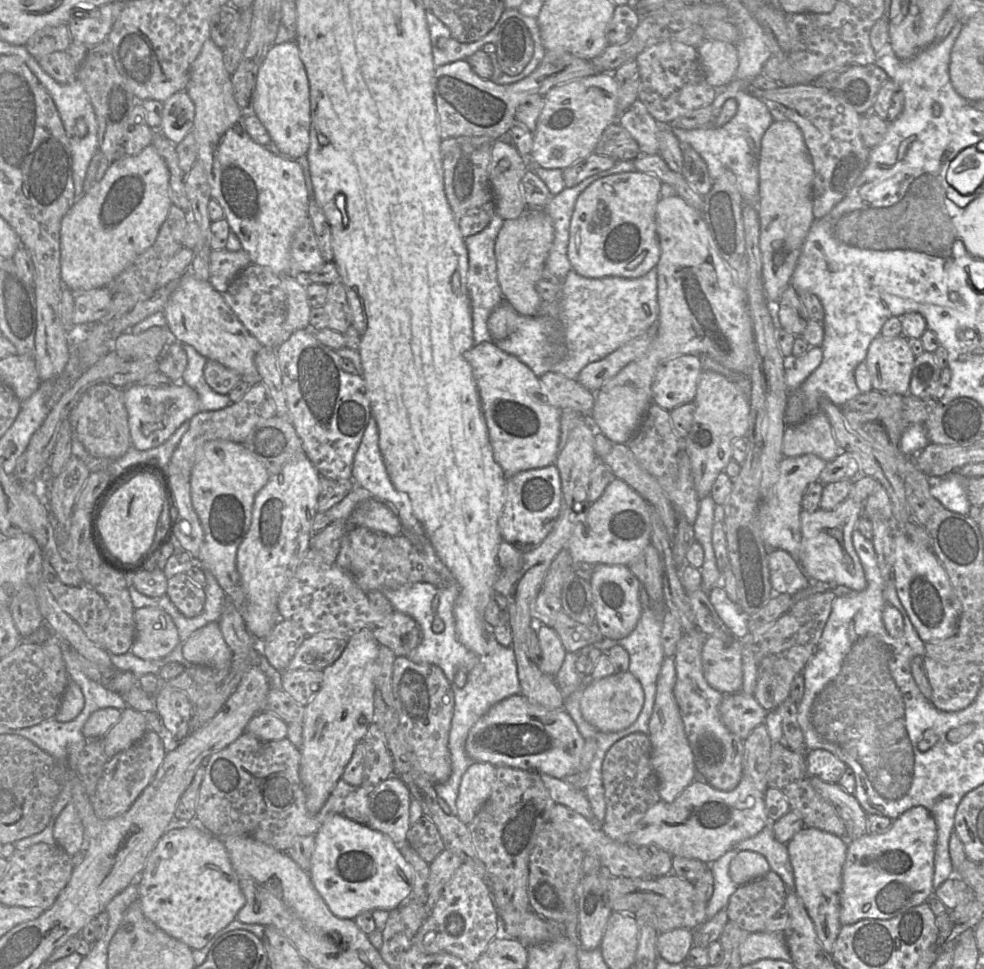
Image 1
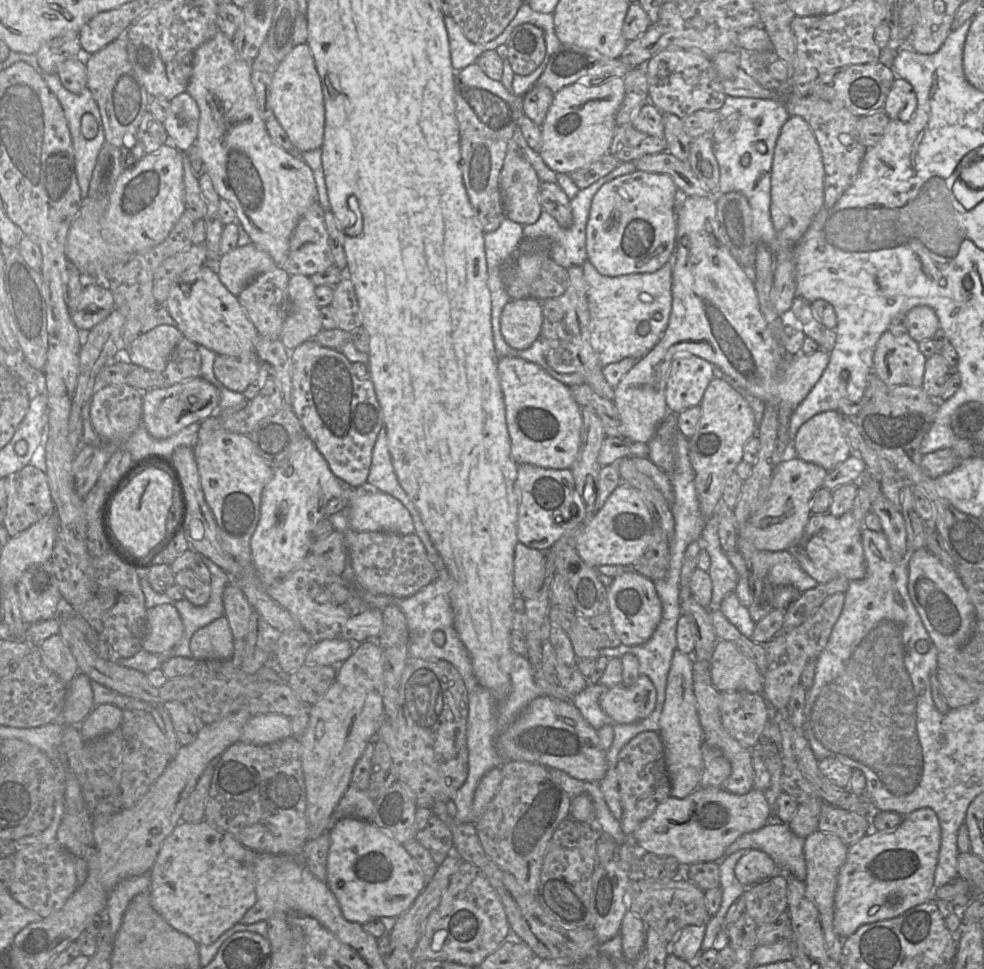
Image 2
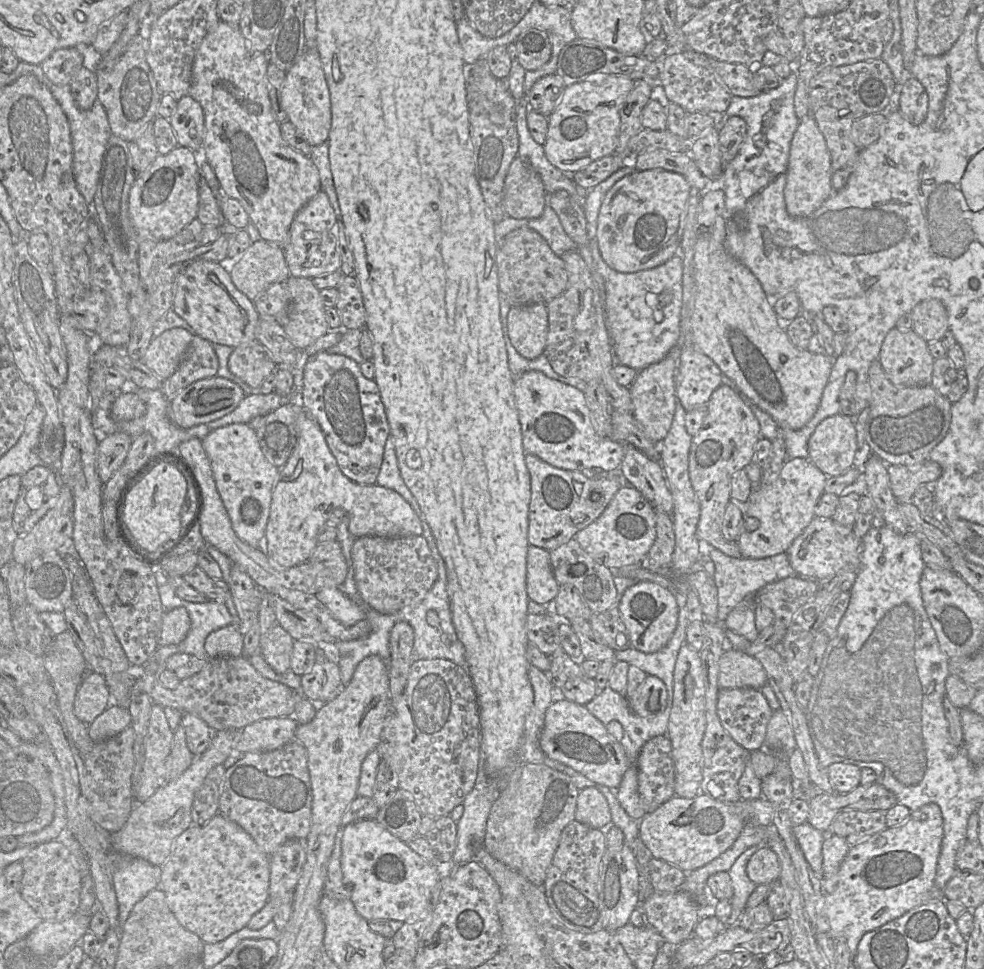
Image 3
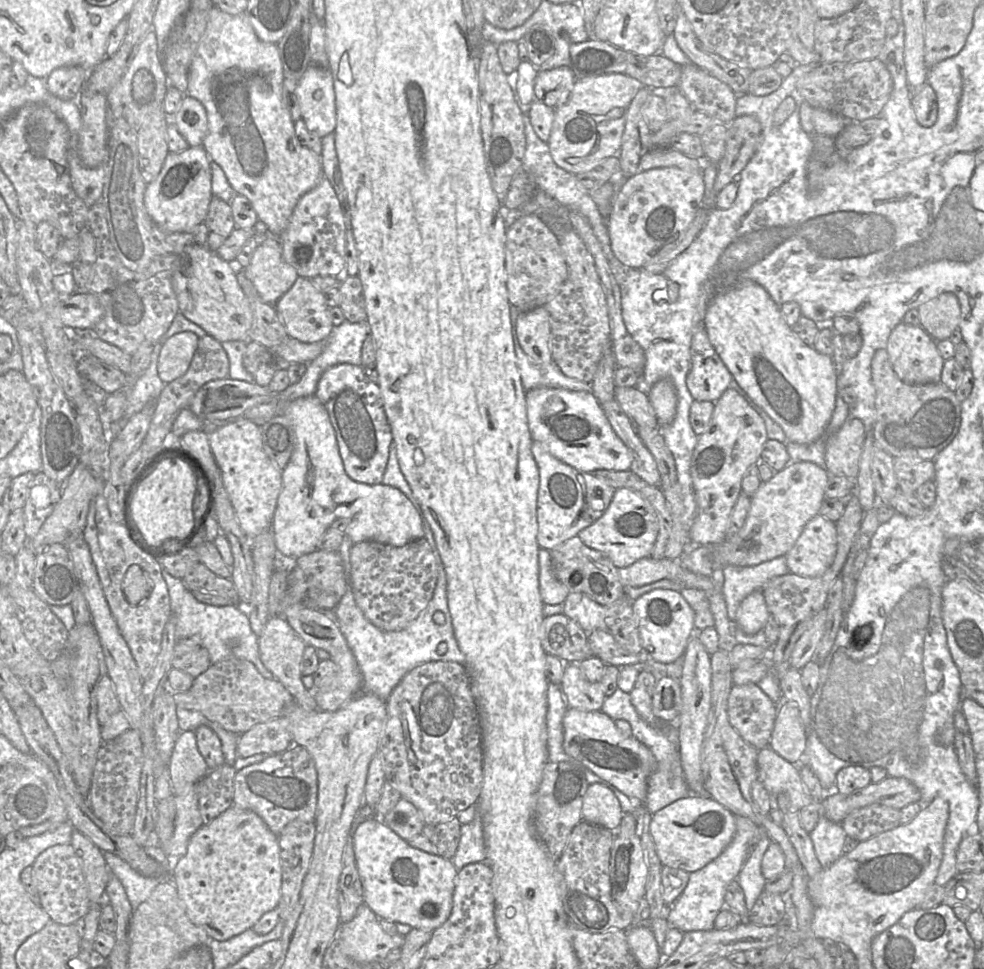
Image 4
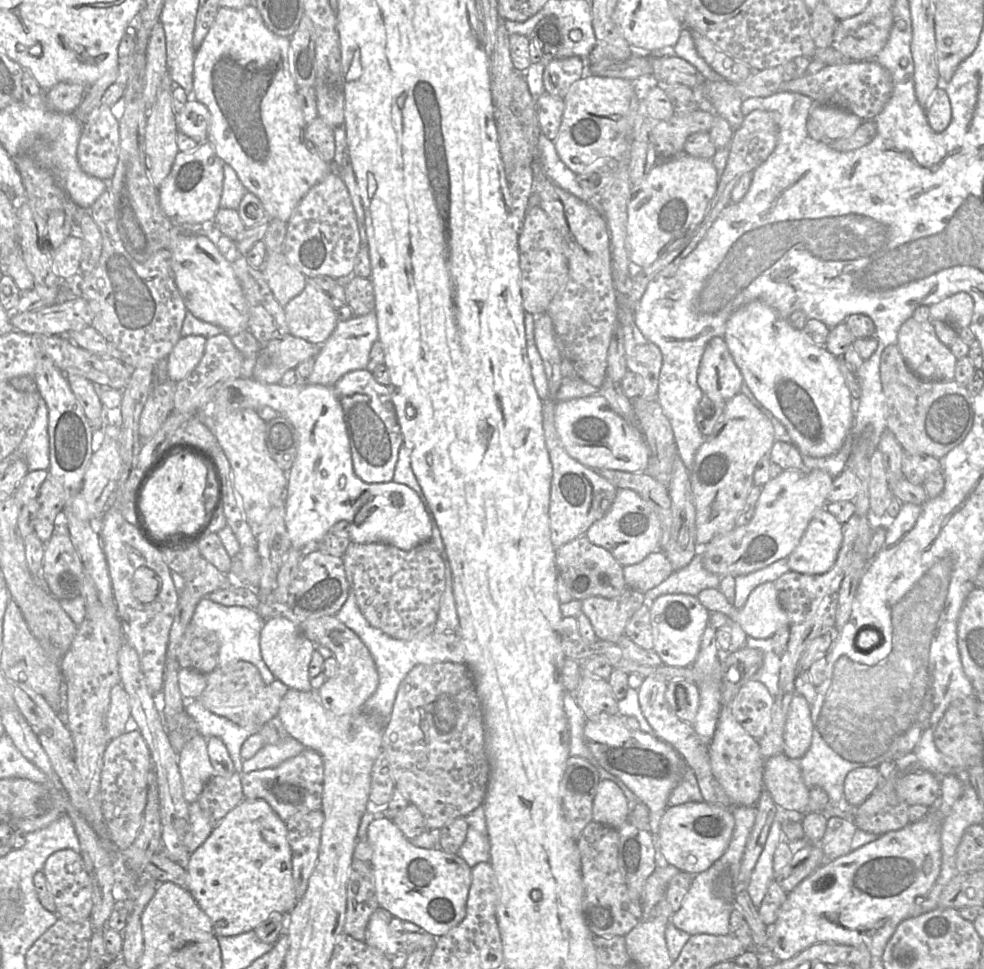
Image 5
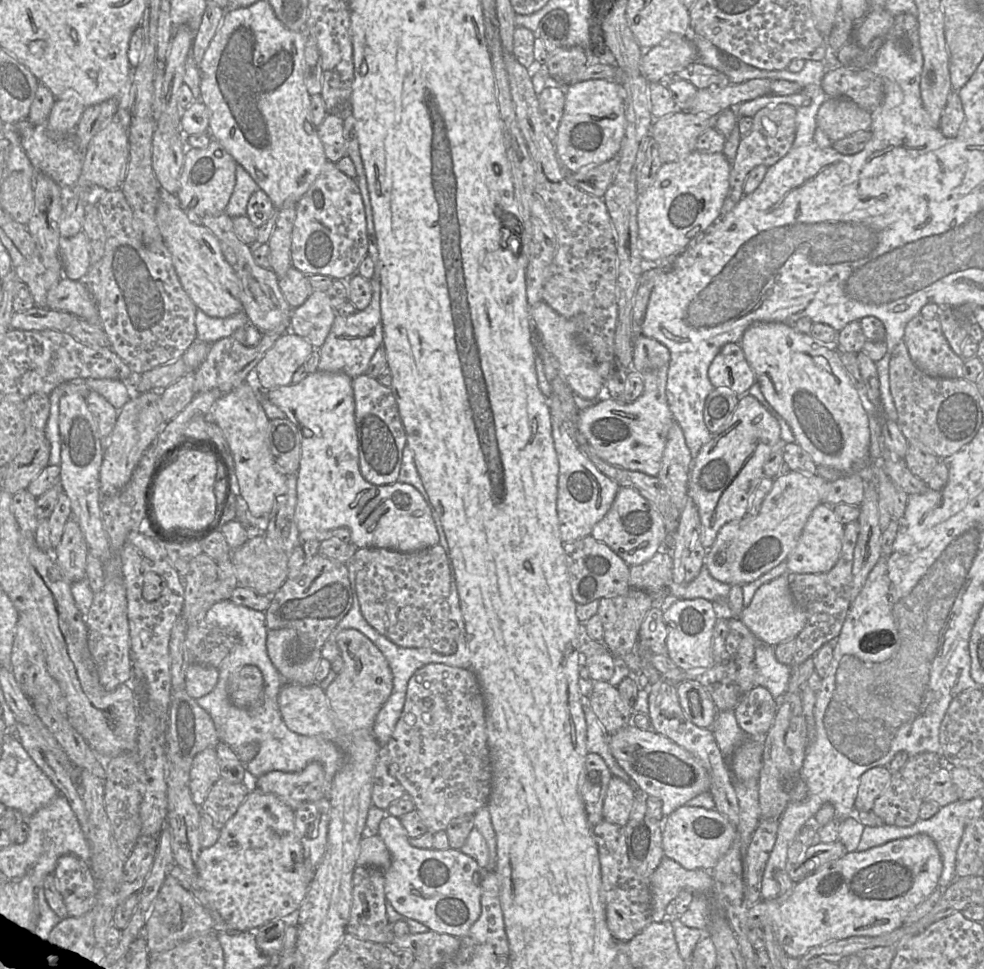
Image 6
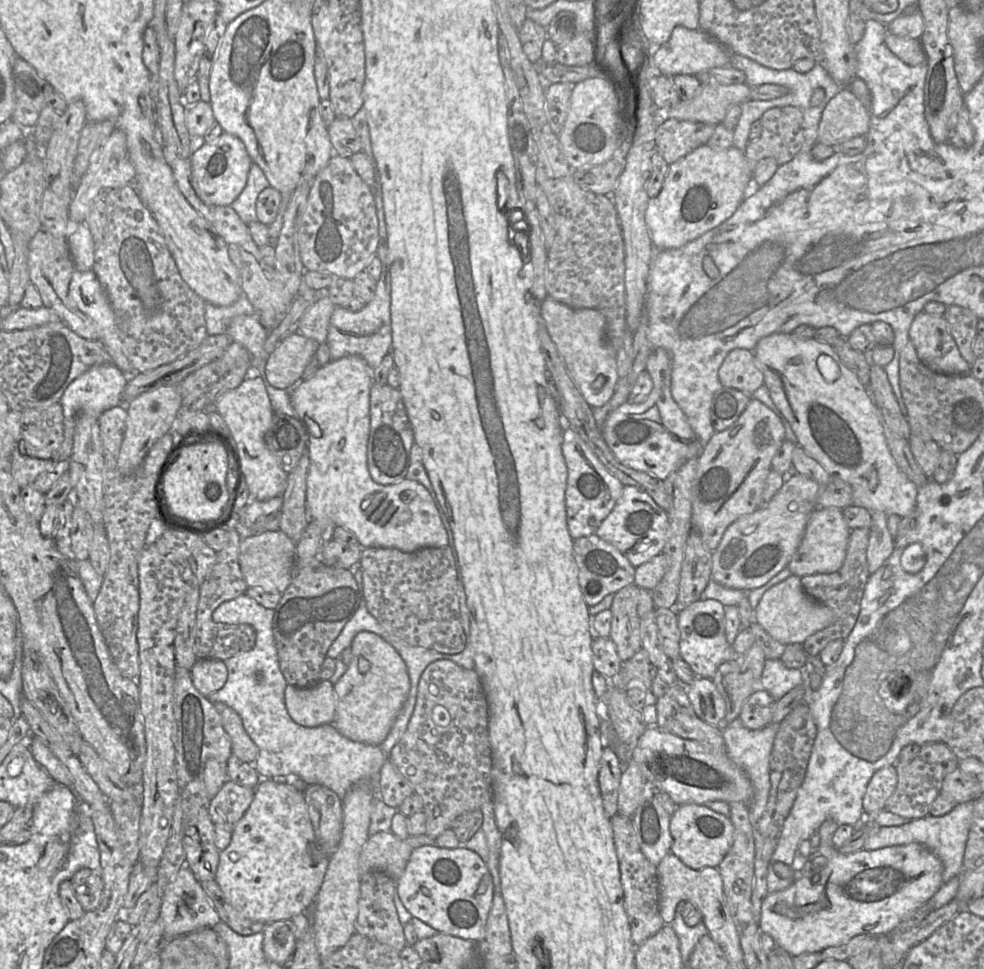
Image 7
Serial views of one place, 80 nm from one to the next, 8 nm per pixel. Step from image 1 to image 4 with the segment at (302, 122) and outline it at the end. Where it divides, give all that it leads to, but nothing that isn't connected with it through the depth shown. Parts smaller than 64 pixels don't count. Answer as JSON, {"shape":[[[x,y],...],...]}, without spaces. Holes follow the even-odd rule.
{"shape":[[[311,64],[291,96],[288,96],[294,121],[299,117],[319,138],[334,133],[337,125],[336,96],[329,69]]]}

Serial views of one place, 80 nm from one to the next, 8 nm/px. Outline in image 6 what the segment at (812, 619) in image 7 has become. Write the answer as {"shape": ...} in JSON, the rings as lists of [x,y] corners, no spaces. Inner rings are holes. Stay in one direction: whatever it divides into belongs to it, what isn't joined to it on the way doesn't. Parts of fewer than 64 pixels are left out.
{"shape":[[[781,575],[762,584],[756,590],[749,605],[744,607],[737,616],[756,638],[773,647],[783,641],[795,639],[807,622],[806,614],[792,596],[787,575]]]}

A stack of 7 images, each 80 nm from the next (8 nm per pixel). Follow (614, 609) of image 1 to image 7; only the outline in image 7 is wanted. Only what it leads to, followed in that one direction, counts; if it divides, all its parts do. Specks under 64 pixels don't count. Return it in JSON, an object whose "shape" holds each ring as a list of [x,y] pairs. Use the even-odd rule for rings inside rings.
{"shape":[[[701,599],[683,609],[675,609],[680,630],[680,655],[697,677],[711,679],[718,667],[727,661],[737,659],[739,654],[729,644],[725,634],[725,606],[715,599]]]}

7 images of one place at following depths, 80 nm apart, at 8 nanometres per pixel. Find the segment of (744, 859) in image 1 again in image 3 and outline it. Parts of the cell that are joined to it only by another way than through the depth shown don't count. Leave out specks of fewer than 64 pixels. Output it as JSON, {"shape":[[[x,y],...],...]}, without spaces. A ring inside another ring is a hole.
{"shape":[[[762,846],[748,860],[746,874],[756,886],[775,882],[780,876],[777,854],[769,846]]]}

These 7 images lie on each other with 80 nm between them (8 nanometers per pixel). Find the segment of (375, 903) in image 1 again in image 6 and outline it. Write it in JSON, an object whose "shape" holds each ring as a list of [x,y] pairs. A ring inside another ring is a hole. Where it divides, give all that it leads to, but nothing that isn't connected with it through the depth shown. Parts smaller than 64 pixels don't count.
{"shape":[[[392,815],[382,819],[377,835],[391,855],[391,865],[384,871],[386,901],[403,917],[422,923],[430,931],[458,939],[465,936],[481,913],[482,870],[486,869],[459,849],[412,846],[400,819]]]}

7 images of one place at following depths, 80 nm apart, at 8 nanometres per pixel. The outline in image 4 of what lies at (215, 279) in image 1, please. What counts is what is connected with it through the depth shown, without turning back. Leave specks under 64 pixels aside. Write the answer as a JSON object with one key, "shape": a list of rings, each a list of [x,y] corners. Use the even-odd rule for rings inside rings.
{"shape":[[[271,235],[263,238],[249,265],[242,269],[261,299],[272,305],[276,304],[299,277],[295,268],[283,258],[280,237]]]}

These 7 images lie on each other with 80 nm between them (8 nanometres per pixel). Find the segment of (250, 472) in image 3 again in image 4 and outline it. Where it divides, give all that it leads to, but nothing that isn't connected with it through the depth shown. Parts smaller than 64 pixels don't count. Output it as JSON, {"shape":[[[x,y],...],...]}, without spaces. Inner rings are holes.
{"shape":[[[243,416],[229,421],[208,435],[240,527],[248,537],[254,539],[271,528],[282,489],[282,470],[274,465],[263,449],[260,426]]]}

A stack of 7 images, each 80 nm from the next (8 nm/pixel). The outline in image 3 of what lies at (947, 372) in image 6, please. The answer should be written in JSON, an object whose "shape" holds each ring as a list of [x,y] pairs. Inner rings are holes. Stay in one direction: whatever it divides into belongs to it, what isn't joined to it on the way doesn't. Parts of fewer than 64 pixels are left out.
{"shape":[[[892,328],[886,335],[878,357],[888,379],[900,387],[926,387],[931,384],[935,359],[928,350],[928,342],[913,329],[901,331]]]}

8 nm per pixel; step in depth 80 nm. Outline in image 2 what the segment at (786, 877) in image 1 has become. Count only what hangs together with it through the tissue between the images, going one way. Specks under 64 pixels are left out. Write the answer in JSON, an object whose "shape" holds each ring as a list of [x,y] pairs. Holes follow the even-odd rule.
{"shape":[[[774,819],[764,827],[738,837],[714,863],[719,866],[729,855],[742,849],[760,850],[773,859],[777,871],[804,881],[806,864],[803,846],[803,837],[794,834],[788,824]]]}

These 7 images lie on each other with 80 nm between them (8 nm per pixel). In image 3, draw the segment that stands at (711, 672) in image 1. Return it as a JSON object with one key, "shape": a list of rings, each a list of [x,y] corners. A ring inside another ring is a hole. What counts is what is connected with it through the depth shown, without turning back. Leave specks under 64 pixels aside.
{"shape":[[[733,647],[723,652],[718,673],[720,689],[761,689],[767,682],[765,669],[754,656]]]}

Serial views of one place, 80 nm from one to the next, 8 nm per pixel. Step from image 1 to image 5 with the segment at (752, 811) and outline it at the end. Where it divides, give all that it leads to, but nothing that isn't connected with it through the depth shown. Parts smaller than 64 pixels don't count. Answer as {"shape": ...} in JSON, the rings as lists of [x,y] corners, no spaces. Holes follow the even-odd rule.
{"shape":[[[702,802],[668,806],[662,815],[656,835],[656,851],[665,862],[680,871],[695,875],[707,870],[728,847],[734,831],[732,810]]]}

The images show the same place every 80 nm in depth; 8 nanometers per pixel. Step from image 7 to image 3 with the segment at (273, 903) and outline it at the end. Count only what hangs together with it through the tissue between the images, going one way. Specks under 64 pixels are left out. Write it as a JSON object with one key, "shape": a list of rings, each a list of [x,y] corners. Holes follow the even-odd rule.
{"shape":[[[217,814],[204,825],[193,824],[176,838],[169,858],[161,866],[161,879],[158,888],[165,893],[165,899],[169,909],[183,927],[199,936],[204,943],[220,942],[231,934],[247,927],[250,919],[266,905],[270,897],[270,858],[238,824]]]}

